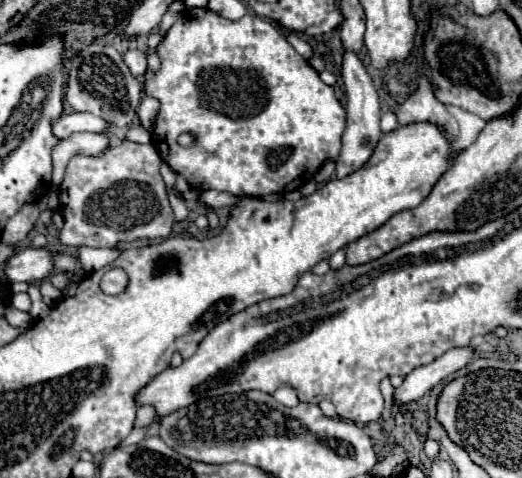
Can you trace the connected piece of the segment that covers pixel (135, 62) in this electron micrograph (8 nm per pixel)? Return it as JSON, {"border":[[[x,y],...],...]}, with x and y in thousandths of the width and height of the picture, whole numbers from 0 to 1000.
{"border":[[[245,103],[238,111],[238,128],[241,128],[241,136],[249,136],[249,149],[261,161],[272,161],[280,153],[280,111],[276,107],[268,107],[268,103]]]}

